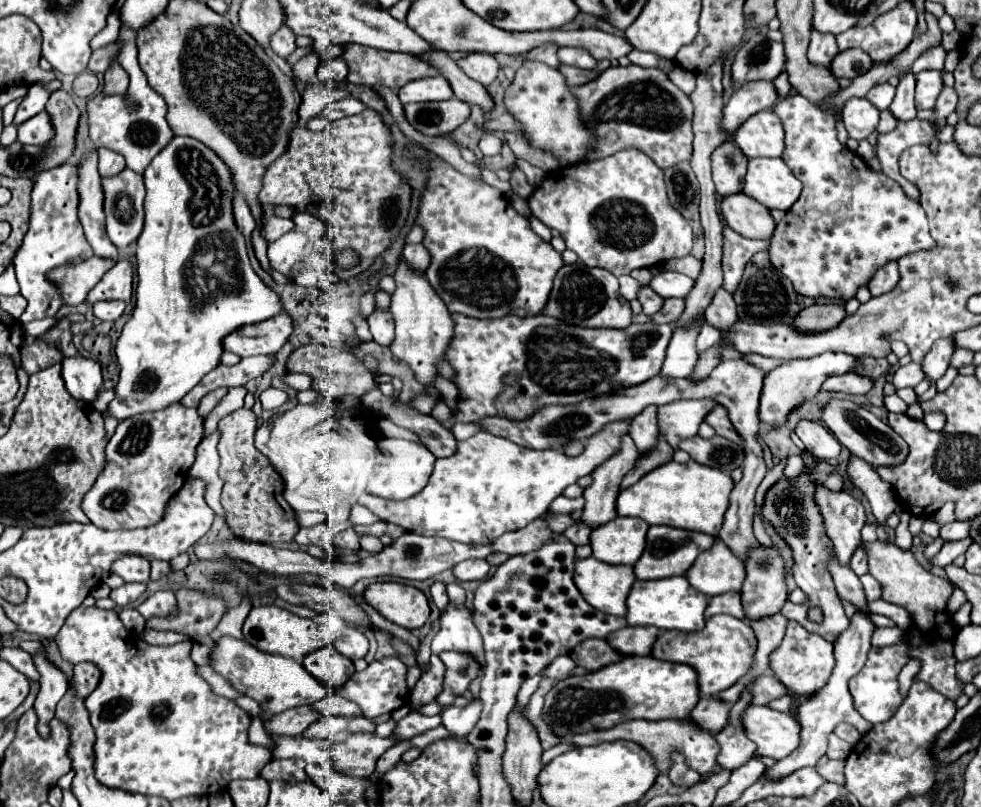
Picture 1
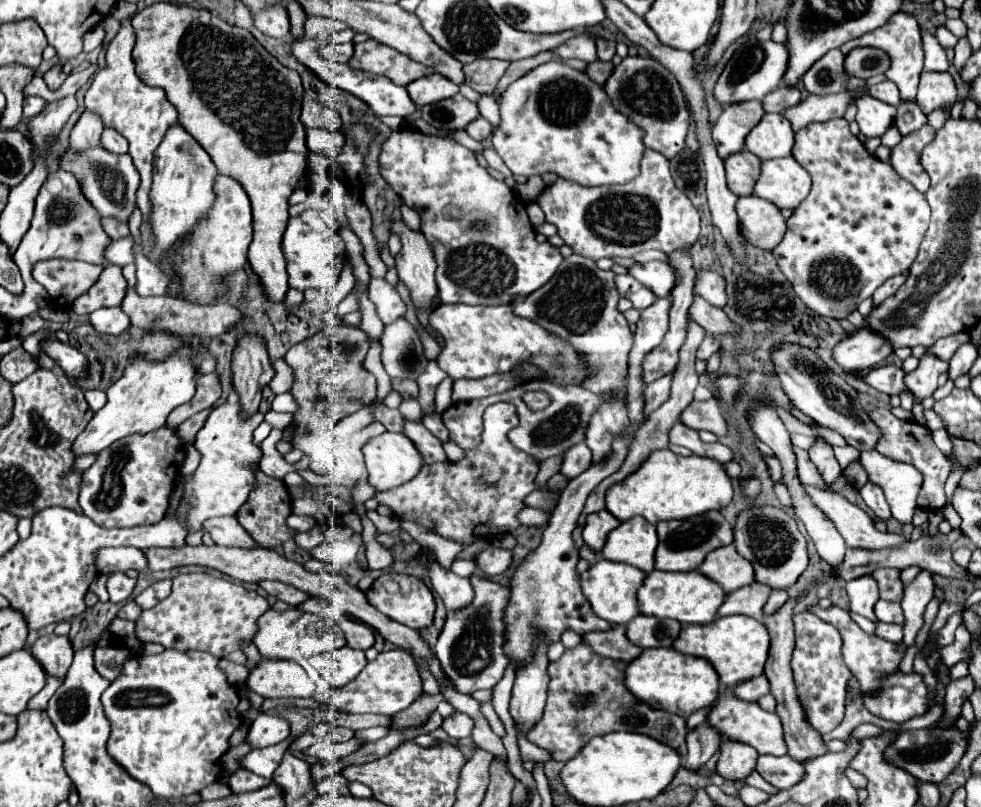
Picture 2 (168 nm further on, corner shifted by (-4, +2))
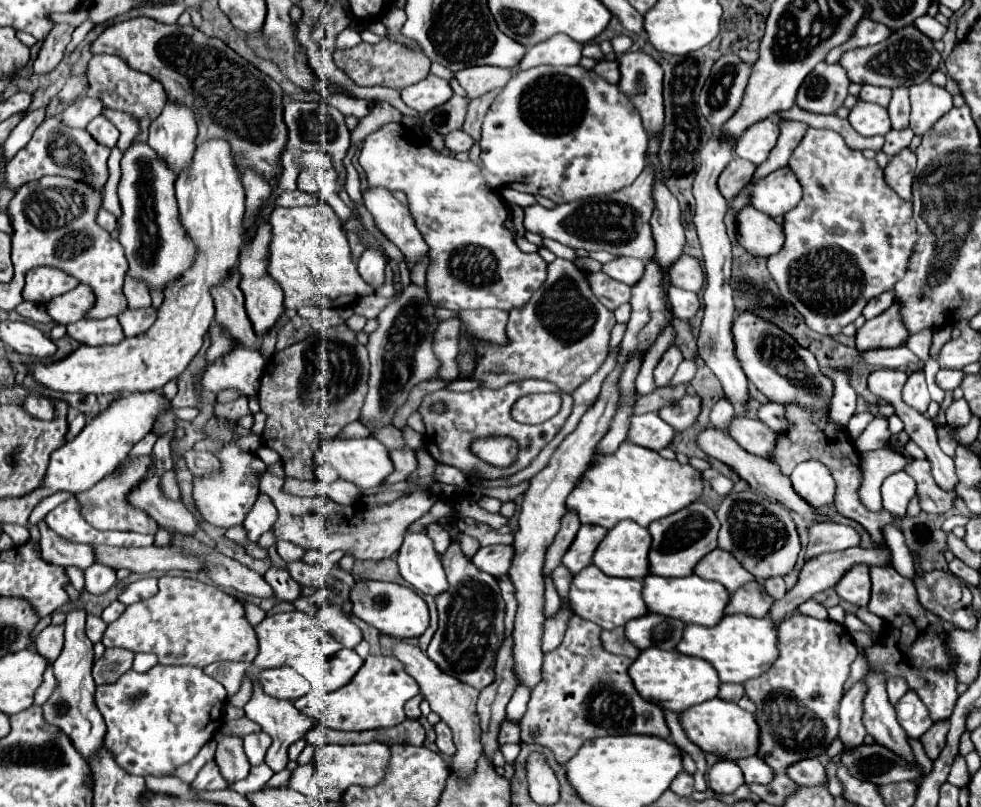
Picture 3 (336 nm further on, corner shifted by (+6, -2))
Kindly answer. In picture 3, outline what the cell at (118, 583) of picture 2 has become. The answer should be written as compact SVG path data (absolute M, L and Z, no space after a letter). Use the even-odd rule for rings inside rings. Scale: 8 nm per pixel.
M90 565L90 569L84 571L86 575L86 591L94 595L106 593L116 583L116 571L108 565Z

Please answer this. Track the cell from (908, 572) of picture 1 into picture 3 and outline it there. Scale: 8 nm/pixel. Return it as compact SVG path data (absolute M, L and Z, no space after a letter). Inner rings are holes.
M704 429L704 431L698 433L698 437L696 437L696 445L698 445L706 455L710 455L710 457L722 461L724 465L728 465L728 467L730 467L740 479L744 479L754 491L760 491L760 493L768 495L770 499L776 499L778 503L782 503L784 507L788 507L788 509L800 513L800 515L806 517L806 519L814 519L814 509L812 509L802 497L798 497L798 495L794 493L794 489L792 489L792 485L790 485L790 479L784 477L784 475L778 471L776 465L770 463L770 461L764 459L764 457L746 453L728 433L720 431L720 429Z

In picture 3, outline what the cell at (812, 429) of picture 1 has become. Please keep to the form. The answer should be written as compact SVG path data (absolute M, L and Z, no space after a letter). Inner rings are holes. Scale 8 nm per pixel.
M802 461L790 475L792 489L804 497L814 509L822 509L834 501L834 479L826 465L818 461Z

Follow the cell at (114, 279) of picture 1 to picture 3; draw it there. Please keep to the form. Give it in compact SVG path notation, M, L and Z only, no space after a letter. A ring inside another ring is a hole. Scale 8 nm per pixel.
M78 285L64 295L52 297L46 303L46 313L52 317L54 323L68 325L80 321L82 313L86 313L92 305L94 305L94 293L86 289L86 285Z

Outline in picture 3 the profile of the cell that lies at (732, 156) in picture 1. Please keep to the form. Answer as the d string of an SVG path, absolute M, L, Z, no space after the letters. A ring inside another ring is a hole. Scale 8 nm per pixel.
M734 157L726 169L722 171L720 179L718 179L718 189L720 193L732 201L742 189L746 189L746 185L750 183L752 175L756 171L756 165L746 161L746 159L740 159L740 157Z

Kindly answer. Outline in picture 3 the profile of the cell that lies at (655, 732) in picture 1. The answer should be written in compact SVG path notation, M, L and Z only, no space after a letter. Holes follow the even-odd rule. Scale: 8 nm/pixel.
M518 685L518 689L514 691L510 705L508 705L508 719L514 719L514 722L519 723L522 713L526 711L526 705L530 701L530 689L526 685Z

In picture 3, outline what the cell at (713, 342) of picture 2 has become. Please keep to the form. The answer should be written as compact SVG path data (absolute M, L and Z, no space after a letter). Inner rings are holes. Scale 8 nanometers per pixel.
M682 361L678 371L676 371L676 375L670 379L670 387L676 387L680 383L688 383L694 377L694 373L696 373L694 361Z

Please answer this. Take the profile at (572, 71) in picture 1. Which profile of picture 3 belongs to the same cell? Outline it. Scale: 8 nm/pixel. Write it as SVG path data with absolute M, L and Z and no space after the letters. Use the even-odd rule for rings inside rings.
M602 59L602 61L594 67L594 71L596 71L600 77L604 77L608 83L618 83L618 81L620 81L618 61L606 61L606 59Z

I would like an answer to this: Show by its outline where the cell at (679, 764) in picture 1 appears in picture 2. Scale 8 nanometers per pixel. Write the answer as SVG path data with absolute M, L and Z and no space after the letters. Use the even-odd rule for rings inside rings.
M580 643L578 647L564 651L564 655L548 665L548 701L540 723L528 733L528 741L538 747L554 751L554 761L572 759L592 737L606 735L614 731L632 731L648 735L672 749L682 757L686 753L686 721L678 715L656 711L646 703L638 701L624 687L624 669L626 663L606 659L596 655L588 645ZM578 697L578 705L572 701Z

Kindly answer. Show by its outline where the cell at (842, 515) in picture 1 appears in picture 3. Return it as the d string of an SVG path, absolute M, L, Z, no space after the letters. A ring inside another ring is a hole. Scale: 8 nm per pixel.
M734 417L732 423L728 425L728 433L738 445L742 445L742 449L764 459L768 459L770 453L774 451L778 437L778 433L766 427L762 421L746 417Z

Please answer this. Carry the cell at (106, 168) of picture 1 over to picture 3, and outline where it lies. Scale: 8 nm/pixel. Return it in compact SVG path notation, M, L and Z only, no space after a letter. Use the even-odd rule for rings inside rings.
M98 115L98 117L94 117L90 123L88 123L88 127L86 127L88 131L90 131L90 135L92 137L96 137L102 145L106 145L106 147L114 147L116 145L116 141L118 141L118 129L104 117L104 115Z

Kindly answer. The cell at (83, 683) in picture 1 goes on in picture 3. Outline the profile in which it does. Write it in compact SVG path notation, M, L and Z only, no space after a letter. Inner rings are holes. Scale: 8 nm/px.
M106 649L104 657L98 659L98 663L92 669L94 681L98 685L118 681L118 677L122 677L122 673L132 669L134 655L136 653L132 653L128 649Z

